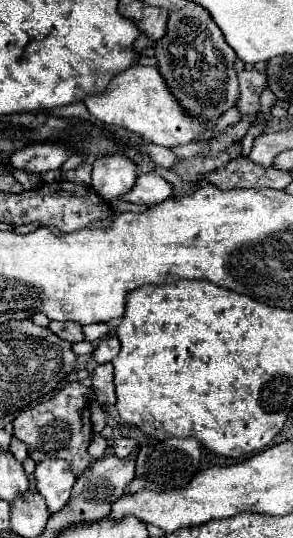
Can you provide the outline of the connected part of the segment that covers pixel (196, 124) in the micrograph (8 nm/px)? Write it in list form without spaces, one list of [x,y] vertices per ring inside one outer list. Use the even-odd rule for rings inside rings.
[[[132,65],[126,71],[120,71],[118,77],[112,77],[106,91],[84,97],[84,105],[96,119],[100,119],[108,125],[118,125],[128,131],[134,131],[144,141],[164,145],[164,147],[186,145],[194,137],[198,137],[200,133],[210,129],[202,121],[186,115],[186,111],[178,105],[174,95],[168,91],[168,87],[156,67]]]

